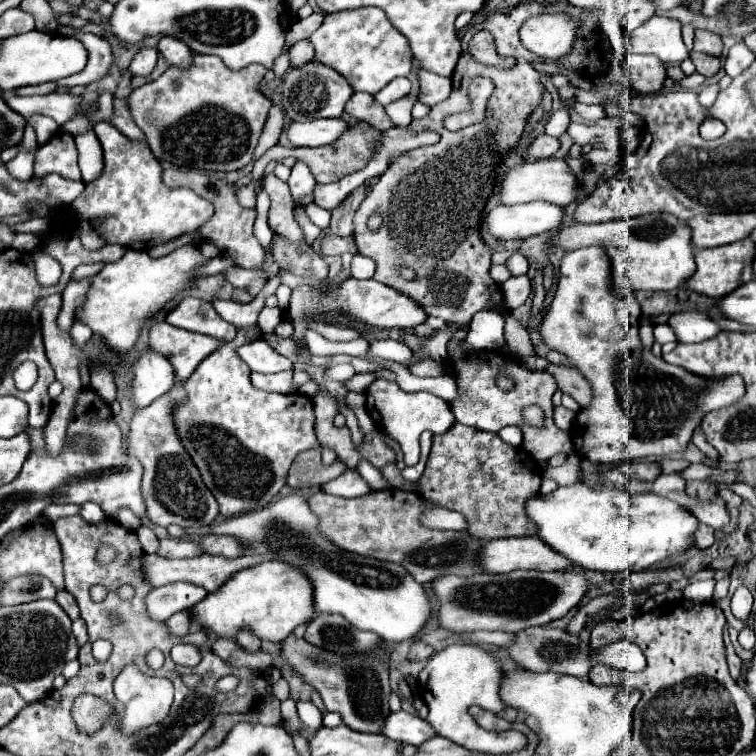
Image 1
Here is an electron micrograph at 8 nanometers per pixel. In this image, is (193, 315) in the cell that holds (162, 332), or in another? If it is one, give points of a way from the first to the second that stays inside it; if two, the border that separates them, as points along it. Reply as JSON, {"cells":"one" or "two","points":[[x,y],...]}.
{"cells":"two","points":[[165,322],[186,331],[225,340],[225,342]]}

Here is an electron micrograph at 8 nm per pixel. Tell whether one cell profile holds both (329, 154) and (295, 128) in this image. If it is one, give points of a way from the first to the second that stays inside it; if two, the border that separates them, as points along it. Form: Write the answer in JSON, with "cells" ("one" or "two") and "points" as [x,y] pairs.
{"cells":"two","points":[[295,147],[316,148],[323,147],[324,145],[334,144],[334,141],[337,141],[342,136],[342,133],[345,133],[349,129],[349,126]]}

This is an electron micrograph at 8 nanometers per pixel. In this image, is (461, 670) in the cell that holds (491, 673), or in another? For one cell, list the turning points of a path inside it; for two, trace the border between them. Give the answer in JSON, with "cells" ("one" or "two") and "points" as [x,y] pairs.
{"cells":"one","points":[[476,674]]}

